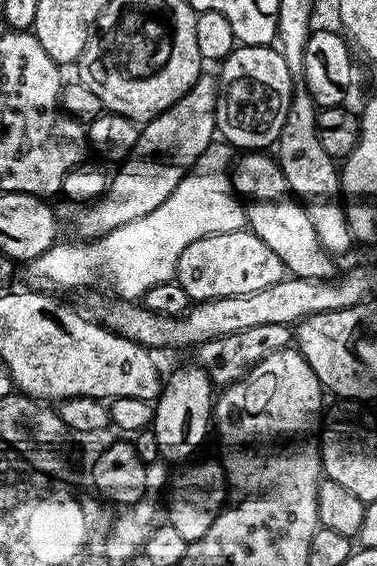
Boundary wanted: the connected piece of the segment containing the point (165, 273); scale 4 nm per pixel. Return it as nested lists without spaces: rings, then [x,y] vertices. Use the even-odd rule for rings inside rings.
[[[214,143],[207,147],[207,151],[203,151],[203,155],[199,155],[199,159],[193,164],[189,174],[181,180],[179,187],[175,187],[175,191],[171,191],[171,195],[167,195],[167,199],[163,203],[159,203],[159,207],[155,207],[155,211],[151,211],[147,215],[143,215],[139,219],[135,219],[131,223],[123,223],[123,227],[115,227],[115,231],[106,233],[100,239],[90,240],[85,245],[61,245],[62,243],[54,243],[48,251],[43,255],[39,255],[34,261],[28,262],[29,277],[33,281],[38,281],[38,286],[45,287],[45,284],[54,285],[57,289],[77,289],[80,285],[89,285],[92,281],[105,280],[107,284],[113,285],[113,289],[118,298],[123,301],[140,302],[147,291],[151,291],[151,287],[159,287],[163,283],[173,281],[177,275],[177,260],[179,255],[183,255],[183,247],[187,247],[187,243],[195,243],[195,239],[203,239],[207,235],[223,235],[227,231],[239,231],[246,228],[245,205],[242,198],[238,197],[233,191],[233,182],[231,180],[231,166],[235,160],[234,146],[228,143]]]

